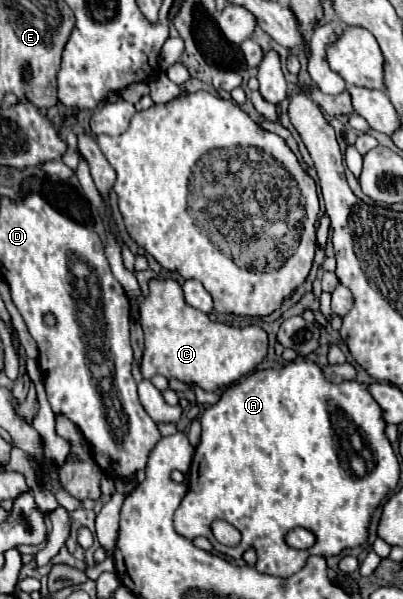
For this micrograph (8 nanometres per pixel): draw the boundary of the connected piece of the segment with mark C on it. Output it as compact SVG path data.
M175 280L149 282L149 296L141 302L141 328L145 332L141 374L147 380L161 374L167 380L197 382L203 390L217 392L251 374L267 356L267 332L261 326L233 328L211 322L207 314L185 302Z

